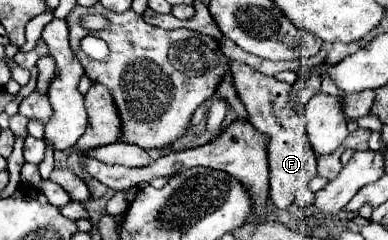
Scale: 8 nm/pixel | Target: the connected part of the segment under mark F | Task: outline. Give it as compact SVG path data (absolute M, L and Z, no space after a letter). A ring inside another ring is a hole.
M231 62L231 72L235 80L235 88L239 92L239 98L243 100L249 122L255 130L267 136L267 158L269 158L269 200L277 208L287 208L299 190L305 190L309 186L309 180L317 176L317 164L315 164L315 152L311 152L311 144L307 144L307 132L297 120L297 112L291 104L291 86L285 82L279 82L275 78L269 78L257 70L253 70L247 64Z

